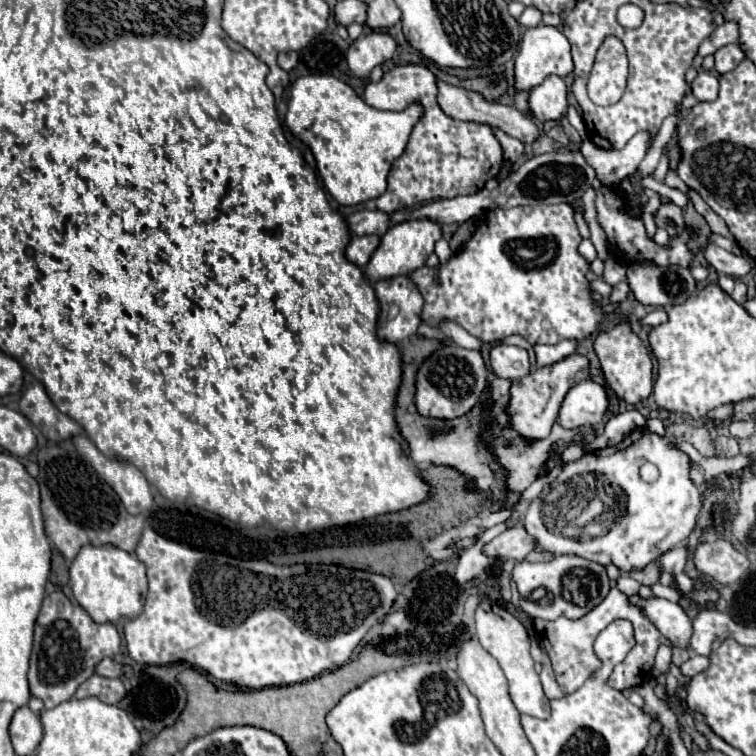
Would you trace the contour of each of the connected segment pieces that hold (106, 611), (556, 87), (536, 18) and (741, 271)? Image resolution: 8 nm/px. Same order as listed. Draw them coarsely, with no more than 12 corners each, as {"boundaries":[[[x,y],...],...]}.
{"boundaries":[[[110,543],[70,565],[76,601],[98,623],[142,611],[146,567]],[[548,77],[530,91],[542,123],[566,117],[566,83]],[[528,7],[518,23],[522,27],[536,27],[542,23],[542,13]],[[716,245],[704,257],[716,271],[744,277],[752,271],[746,257],[736,257]]]}

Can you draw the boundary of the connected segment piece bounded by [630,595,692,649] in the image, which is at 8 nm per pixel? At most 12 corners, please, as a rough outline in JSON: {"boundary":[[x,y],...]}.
{"boundary":[[668,599],[630,601],[680,649],[690,647],[692,621]]}

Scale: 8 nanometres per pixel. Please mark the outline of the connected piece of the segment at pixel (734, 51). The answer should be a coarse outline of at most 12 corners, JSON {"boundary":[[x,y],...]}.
{"boundary":[[726,45],[714,53],[714,69],[732,71],[744,53],[740,45]]}

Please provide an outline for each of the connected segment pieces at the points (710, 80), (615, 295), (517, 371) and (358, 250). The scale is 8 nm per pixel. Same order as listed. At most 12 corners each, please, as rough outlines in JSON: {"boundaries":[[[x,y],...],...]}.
{"boundaries":[[[700,71],[690,87],[698,101],[718,97],[718,77]],[[622,281],[612,285],[610,303],[620,303],[630,293],[630,287]],[[494,345],[490,367],[496,377],[520,379],[530,373],[526,349]],[[378,235],[352,237],[346,259],[354,265],[370,261]]]}

